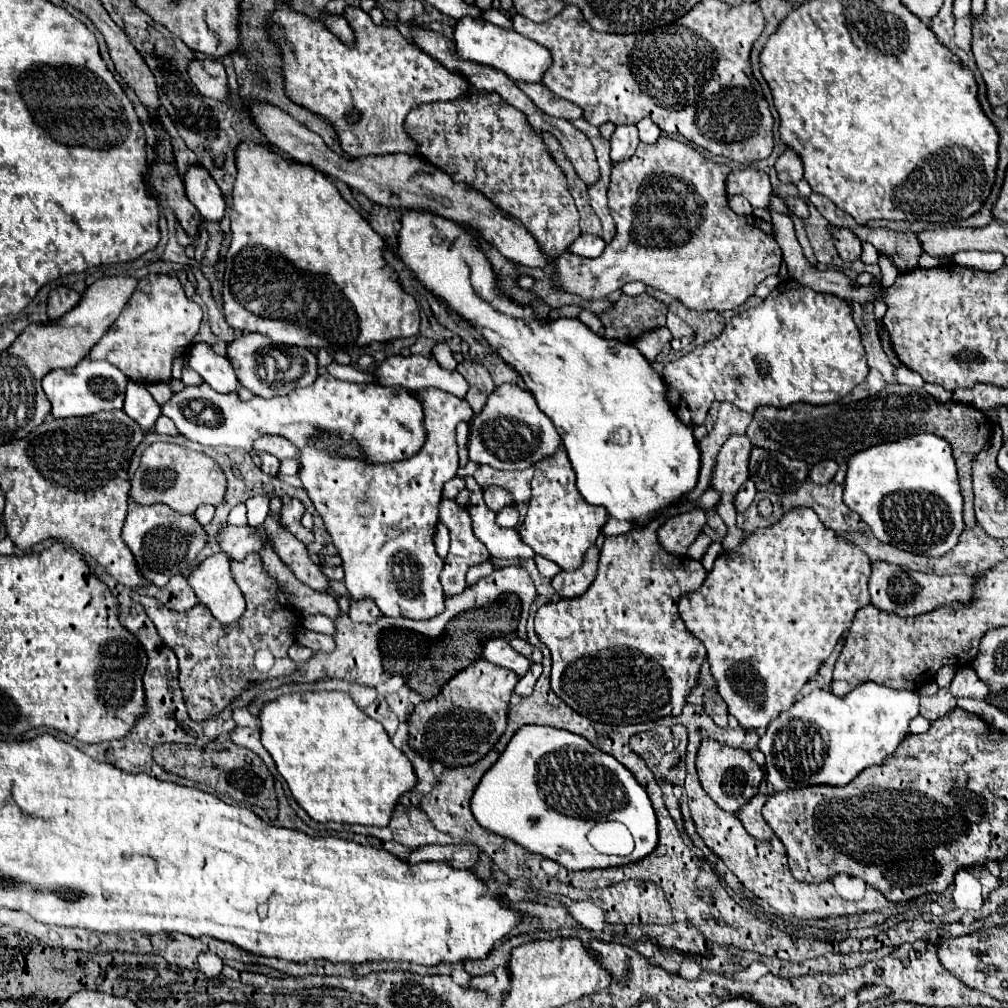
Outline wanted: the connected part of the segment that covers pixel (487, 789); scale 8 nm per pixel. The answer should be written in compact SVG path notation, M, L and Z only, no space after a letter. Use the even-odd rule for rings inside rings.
M526 725L516 731L500 759L478 783L472 795L472 813L484 829L558 861L570 871L636 863L658 845L656 813L634 775L584 737L556 727ZM600 821L624 823L634 835L634 853L628 857L598 853L586 835Z

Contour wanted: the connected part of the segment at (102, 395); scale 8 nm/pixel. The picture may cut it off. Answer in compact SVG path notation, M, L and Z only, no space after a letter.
M82 359L80 365L72 369L58 369L50 371L42 379L42 387L52 403L52 417L66 419L66 417L88 417L100 411L112 411L122 409L124 403L124 391L126 391L126 375L118 371L112 363L106 361L92 361Z

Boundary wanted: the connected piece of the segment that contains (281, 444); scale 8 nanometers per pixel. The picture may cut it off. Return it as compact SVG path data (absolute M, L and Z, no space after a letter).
M260 437L254 443L256 451L266 451L274 457L278 457L280 461L286 457L298 457L298 449L294 445L290 445L290 441L282 439L282 437Z

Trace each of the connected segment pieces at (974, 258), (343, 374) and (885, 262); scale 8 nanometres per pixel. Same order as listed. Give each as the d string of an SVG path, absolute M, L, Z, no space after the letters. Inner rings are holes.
M960 251L953 255L957 265L974 267L983 271L996 271L1003 267L1005 257L1000 252Z
M332 363L328 365L328 373L334 375L336 379L344 379L344 381L354 381L354 383L374 383L374 373L368 371L360 371L352 365L340 365L340 363Z
M878 253L878 264L882 274L882 291L884 291L884 288L889 288L894 284L899 273L897 267L893 264L891 259L883 253Z

